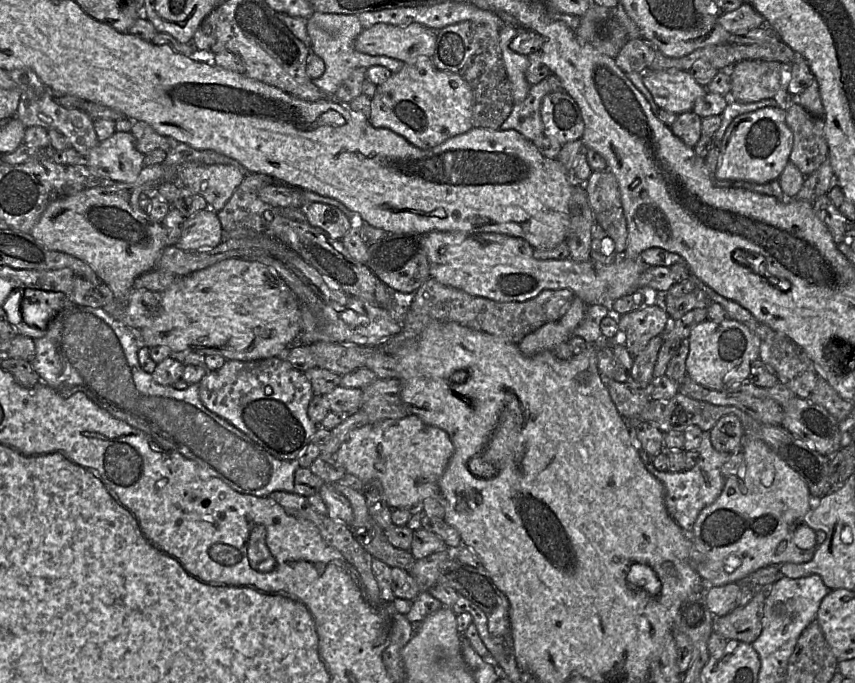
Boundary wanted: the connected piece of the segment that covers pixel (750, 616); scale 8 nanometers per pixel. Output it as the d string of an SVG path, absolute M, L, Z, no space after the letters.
M766 588L754 589L753 598L745 606L736 607L725 616L713 617L713 633L752 644L762 630L766 595Z

